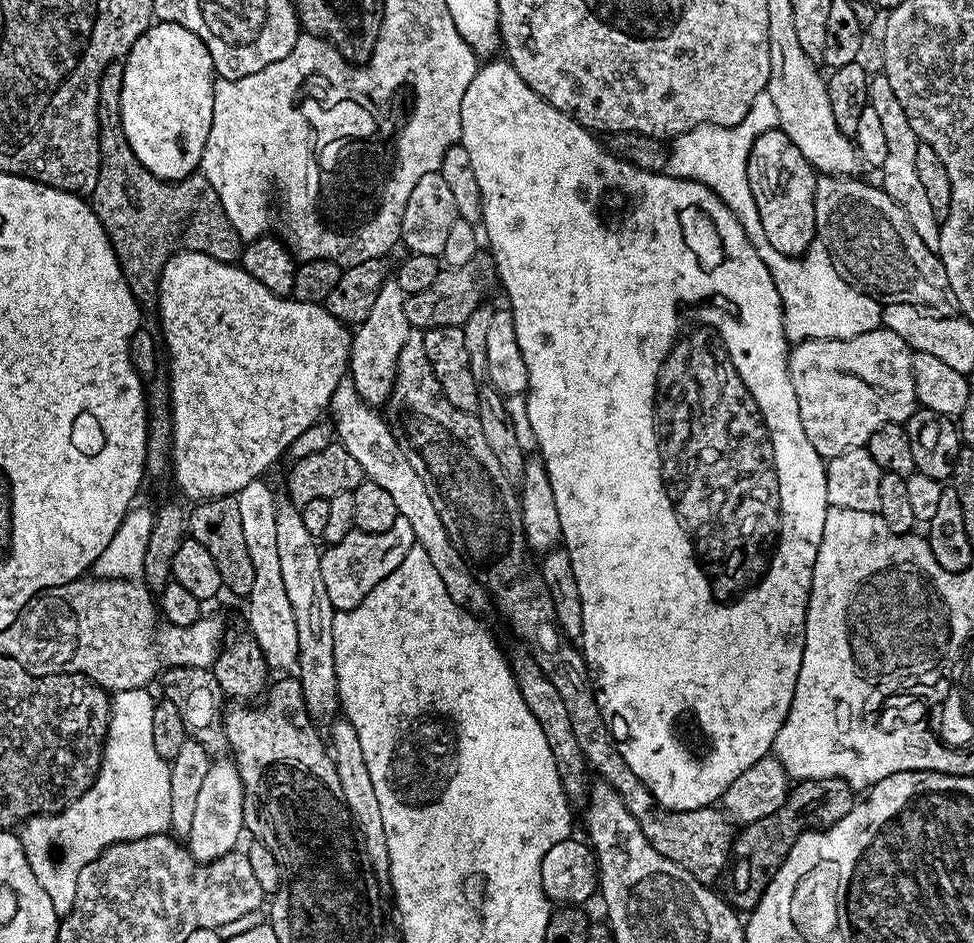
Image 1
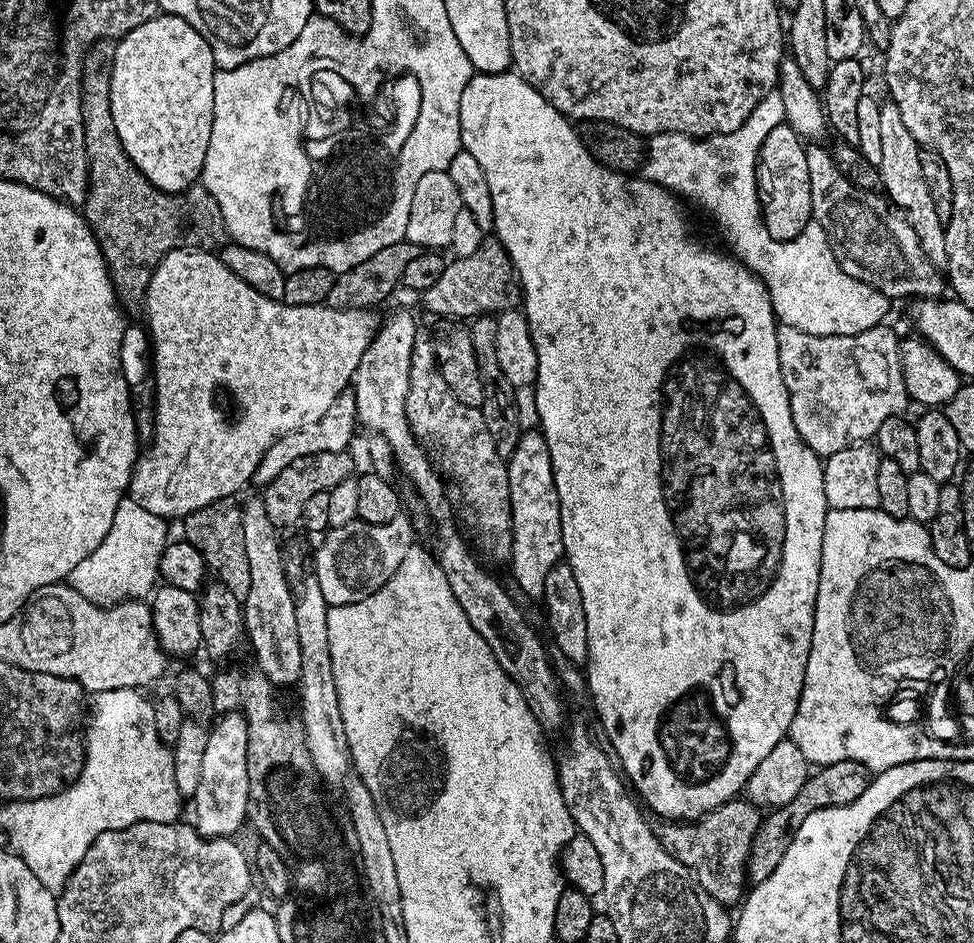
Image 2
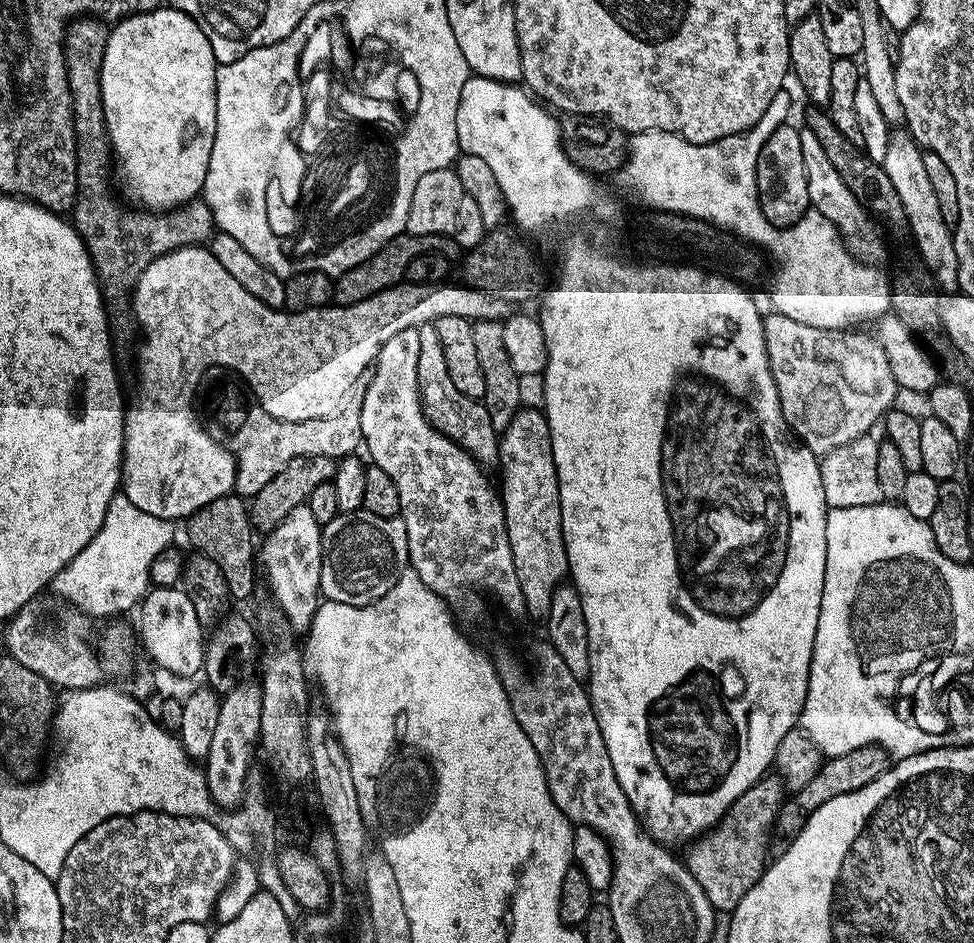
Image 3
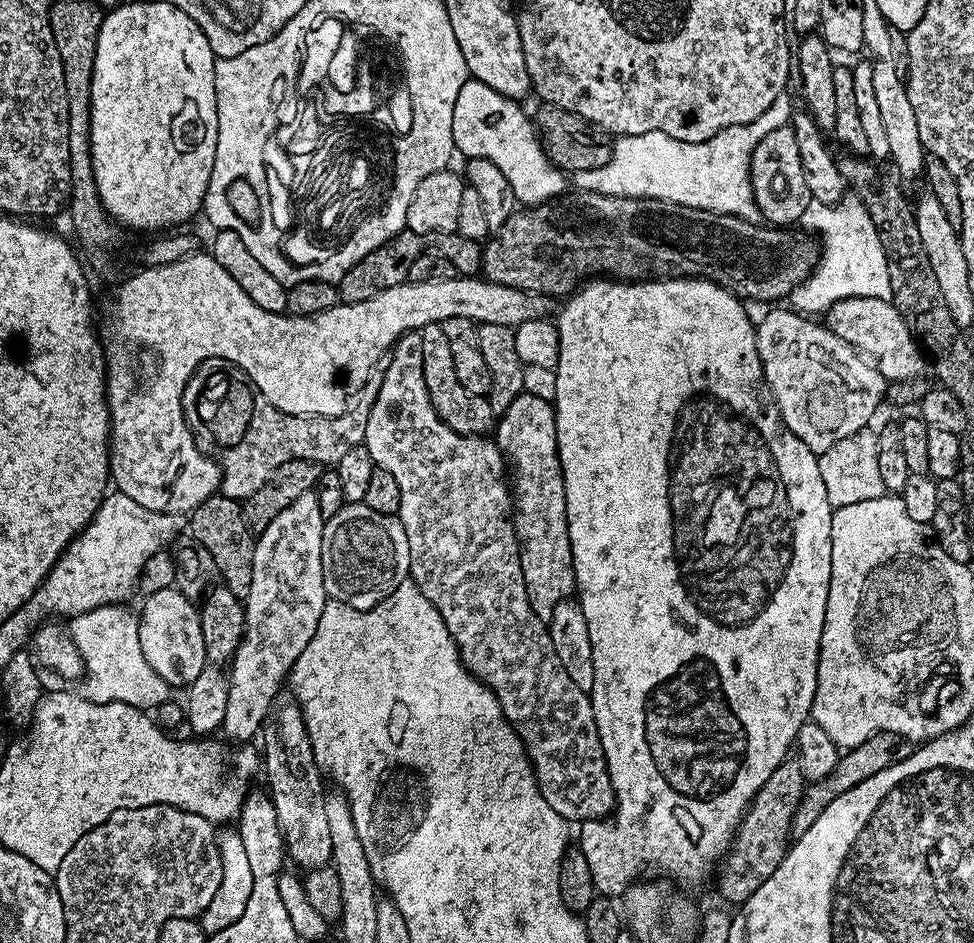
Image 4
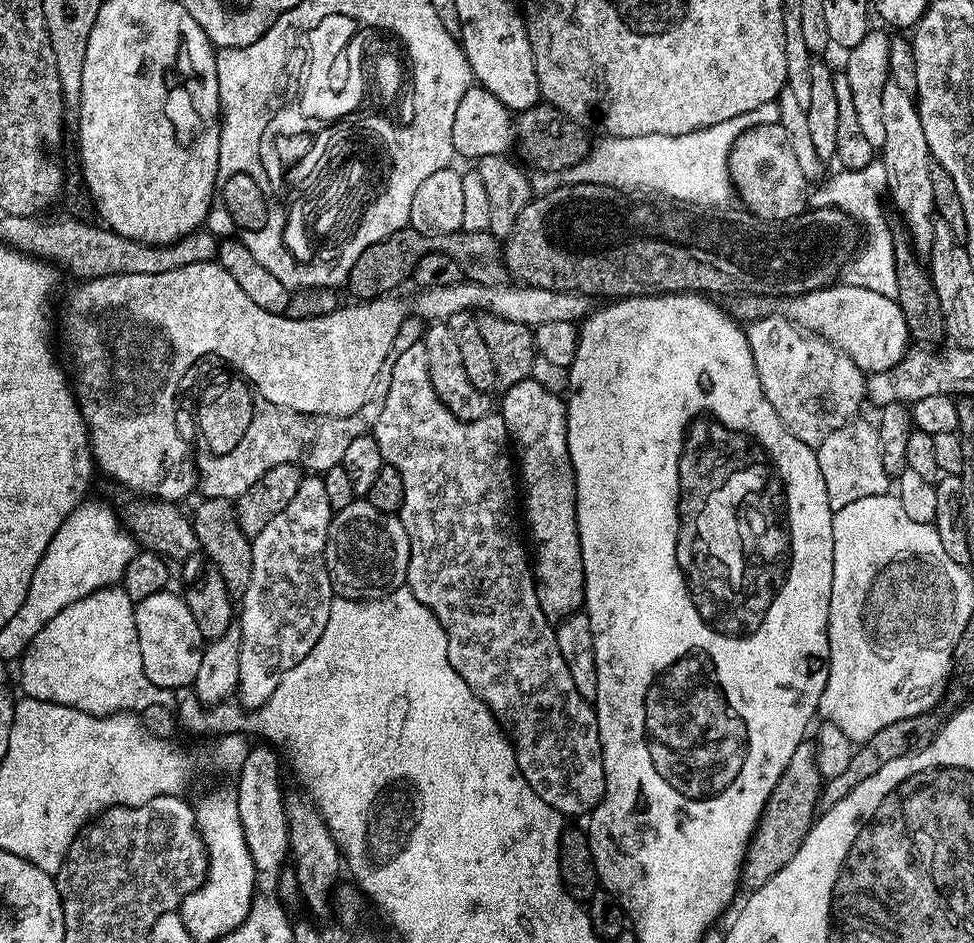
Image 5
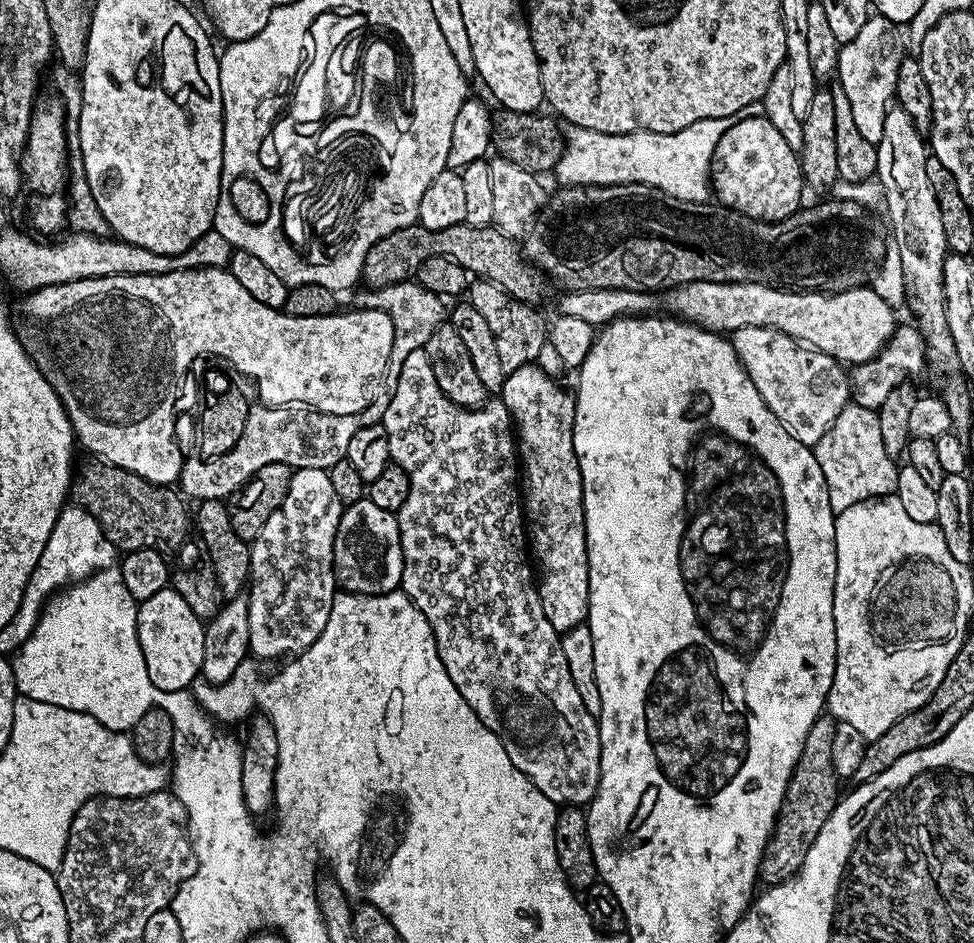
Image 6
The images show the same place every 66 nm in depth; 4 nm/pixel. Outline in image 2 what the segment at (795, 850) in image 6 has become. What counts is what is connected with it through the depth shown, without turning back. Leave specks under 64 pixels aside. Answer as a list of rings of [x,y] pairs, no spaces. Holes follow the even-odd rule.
[[[733,798],[699,820],[687,822],[660,822],[654,831],[658,842],[702,886],[704,893],[725,906],[739,905],[746,892],[748,855],[758,830],[762,812],[747,798]]]

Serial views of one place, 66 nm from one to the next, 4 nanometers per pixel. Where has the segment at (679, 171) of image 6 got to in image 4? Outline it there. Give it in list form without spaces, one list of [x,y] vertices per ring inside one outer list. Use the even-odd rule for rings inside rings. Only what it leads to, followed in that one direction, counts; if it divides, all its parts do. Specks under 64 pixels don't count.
[[[785,94],[774,98],[770,105],[754,122],[742,126],[730,126],[714,138],[706,142],[682,142],[678,138],[670,138],[670,134],[651,132],[650,134],[634,134],[621,136],[612,145],[610,162],[606,166],[598,166],[596,170],[582,170],[571,173],[570,184],[577,192],[601,192],[607,196],[625,196],[626,198],[646,198],[647,200],[661,200],[682,206],[694,206],[698,210],[710,210],[718,214],[730,214],[743,220],[753,222],[761,219],[760,207],[752,197],[752,177],[750,175],[750,161],[752,151],[770,134],[770,130],[782,127],[783,118],[791,117],[794,111],[791,95]]]

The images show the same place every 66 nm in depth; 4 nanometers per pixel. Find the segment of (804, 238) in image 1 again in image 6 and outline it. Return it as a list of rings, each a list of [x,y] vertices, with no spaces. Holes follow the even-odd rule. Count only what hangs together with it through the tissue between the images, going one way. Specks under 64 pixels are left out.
[[[763,115],[747,116],[729,123],[728,129],[724,131],[714,150],[710,177],[711,191],[725,208],[741,212],[743,216],[755,220],[785,220],[801,207],[800,195],[806,192],[797,149],[792,148],[790,142],[786,142],[786,138],[782,138],[782,134],[778,134],[778,130],[774,130],[774,126]]]

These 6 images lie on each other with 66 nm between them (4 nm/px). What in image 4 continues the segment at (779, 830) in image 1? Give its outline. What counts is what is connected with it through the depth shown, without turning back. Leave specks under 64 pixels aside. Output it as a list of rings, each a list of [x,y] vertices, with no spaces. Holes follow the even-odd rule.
[[[889,730],[873,732],[870,738],[859,741],[854,747],[847,749],[837,759],[834,770],[830,770],[830,774],[826,774],[826,778],[813,780],[805,787],[804,797],[798,802],[798,810],[794,810],[792,836],[798,837],[806,834],[806,830],[810,830],[810,826],[814,826],[814,822],[818,822],[822,810],[826,810],[826,806],[830,806],[830,802],[834,802],[834,798],[846,794],[846,790],[854,790],[854,786],[858,786],[858,782],[866,782],[866,778],[874,778],[874,774],[889,768],[890,765],[896,763],[898,758],[907,756],[910,748],[909,745],[904,744],[907,743],[901,742]]]

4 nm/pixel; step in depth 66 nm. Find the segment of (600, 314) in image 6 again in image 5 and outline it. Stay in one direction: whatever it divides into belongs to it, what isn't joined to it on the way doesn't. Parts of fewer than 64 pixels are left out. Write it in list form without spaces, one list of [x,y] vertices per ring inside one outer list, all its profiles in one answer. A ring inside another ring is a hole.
[[[464,280],[454,286],[434,286],[421,291],[416,300],[416,308],[421,312],[419,315],[432,316],[428,318],[439,318],[446,322],[454,314],[462,312],[477,312],[498,318],[506,318],[512,322],[535,326],[546,322],[576,322],[588,315],[590,311],[589,297],[580,292],[555,292],[554,290],[542,290],[541,288],[530,288],[519,282],[505,282],[502,284],[475,284],[473,280]],[[836,282],[827,288],[804,292],[800,296],[786,296],[777,299],[775,296],[740,294],[733,300],[736,301],[733,302],[732,308],[730,307],[730,312],[737,320],[751,322],[777,312],[779,315],[785,316],[790,322],[797,324],[805,332],[813,332],[815,336],[821,336],[824,340],[830,341],[839,352],[845,352],[865,374],[890,370],[903,358],[910,347],[906,318],[903,317],[897,301],[886,298],[874,290],[866,290],[866,286],[850,286],[843,282]]]

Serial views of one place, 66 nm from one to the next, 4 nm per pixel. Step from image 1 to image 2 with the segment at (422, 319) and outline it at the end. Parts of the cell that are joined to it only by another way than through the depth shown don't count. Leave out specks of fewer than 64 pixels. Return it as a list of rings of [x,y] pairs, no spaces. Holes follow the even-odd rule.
[[[485,238],[482,246],[474,250],[474,254],[457,256],[449,259],[442,270],[442,278],[430,286],[430,290],[422,293],[424,308],[433,312],[436,318],[475,318],[481,314],[499,314],[515,309],[521,303],[522,293],[515,272],[512,271],[512,263],[508,261],[508,255],[500,241],[495,238]]]

